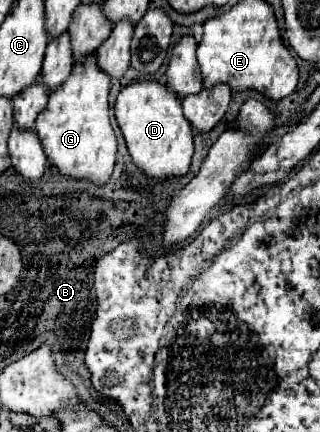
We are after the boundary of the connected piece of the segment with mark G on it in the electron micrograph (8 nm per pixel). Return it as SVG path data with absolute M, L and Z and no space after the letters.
M96 53L74 61L70 77L50 91L48 105L38 113L34 129L48 153L48 159L60 173L90 179L102 185L110 179L116 161L116 135L110 125L108 107L110 75L96 61Z

